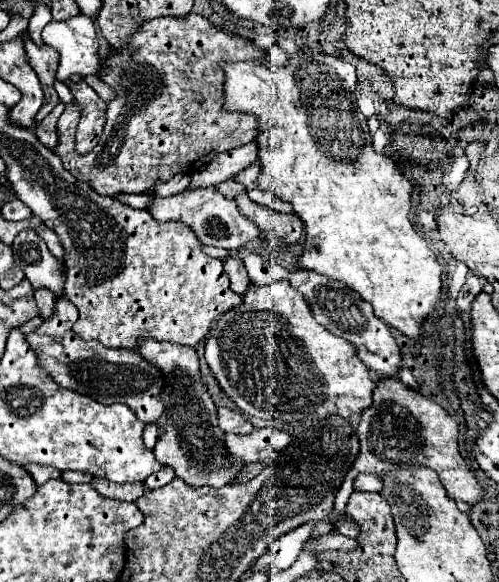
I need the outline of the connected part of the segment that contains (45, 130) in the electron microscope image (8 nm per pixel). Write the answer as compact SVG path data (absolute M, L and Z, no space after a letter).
M60 102L42 122L38 122L38 126L34 128L34 132L36 132L36 136L38 136L38 140L46 146L46 148L50 148L50 150L54 150L56 148L56 144L58 144L58 134L56 134L56 122L58 122L58 118L60 118L60 114L64 112L64 104Z

